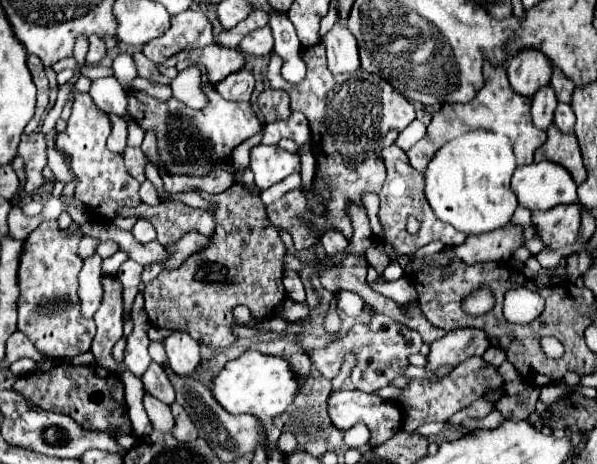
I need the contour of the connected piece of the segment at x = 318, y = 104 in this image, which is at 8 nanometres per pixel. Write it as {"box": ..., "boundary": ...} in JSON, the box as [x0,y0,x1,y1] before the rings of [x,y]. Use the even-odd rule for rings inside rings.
{"box":[267,43,415,250],"boundary":[[[318,43],[315,47],[303,49],[303,61],[307,63],[307,77],[303,79],[303,85],[299,87],[291,87],[291,83],[287,83],[279,71],[281,71],[281,59],[275,51],[271,51],[269,57],[269,65],[267,65],[267,79],[273,89],[285,89],[291,97],[291,111],[303,111],[309,119],[311,125],[311,151],[317,159],[317,171],[319,177],[327,179],[327,183],[331,183],[331,201],[327,203],[329,215],[315,215],[307,203],[305,203],[305,195],[303,195],[303,187],[293,189],[291,193],[287,193],[285,197],[281,197],[279,201],[275,201],[273,205],[267,207],[267,215],[271,219],[271,223],[279,230],[287,231],[293,239],[293,243],[297,250],[309,249],[317,241],[319,241],[322,231],[325,228],[343,231],[343,235],[347,237],[347,241],[351,241],[353,229],[351,229],[351,221],[345,213],[345,205],[347,201],[355,201],[361,205],[361,195],[367,191],[379,191],[383,187],[385,181],[385,167],[383,167],[383,159],[379,159],[379,151],[381,147],[387,147],[391,143],[397,141],[399,133],[415,119],[415,109],[413,105],[399,93],[395,91],[387,81],[379,79],[377,75],[371,75],[367,71],[357,71],[353,75],[333,75],[327,69],[327,59],[325,59],[325,47],[322,43]],[[308,225],[313,225],[314,229],[310,230]]]}

